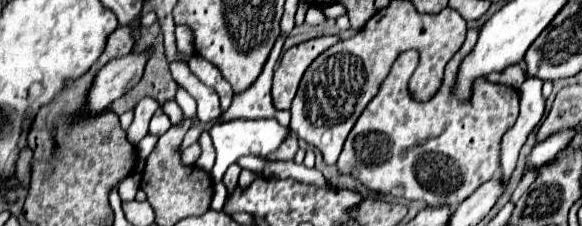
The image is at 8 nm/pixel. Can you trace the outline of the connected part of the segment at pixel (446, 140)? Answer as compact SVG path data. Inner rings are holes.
M477 28L467 30L463 46L445 66L443 86L427 102L411 98L409 92L409 80L419 64L419 52L403 52L381 84L379 94L369 102L357 126L349 132L337 160L337 170L341 174L353 174L353 170L365 164L365 174L353 176L359 176L369 190L407 200L423 200L429 206L451 208L457 208L483 182L493 178L499 172L501 136L515 124L519 114L519 94L515 88L489 80L477 80L469 102L457 102L449 94L457 66L461 58L469 54L473 42L477 42L477 34ZM371 136L375 136L375 144L367 148Z

